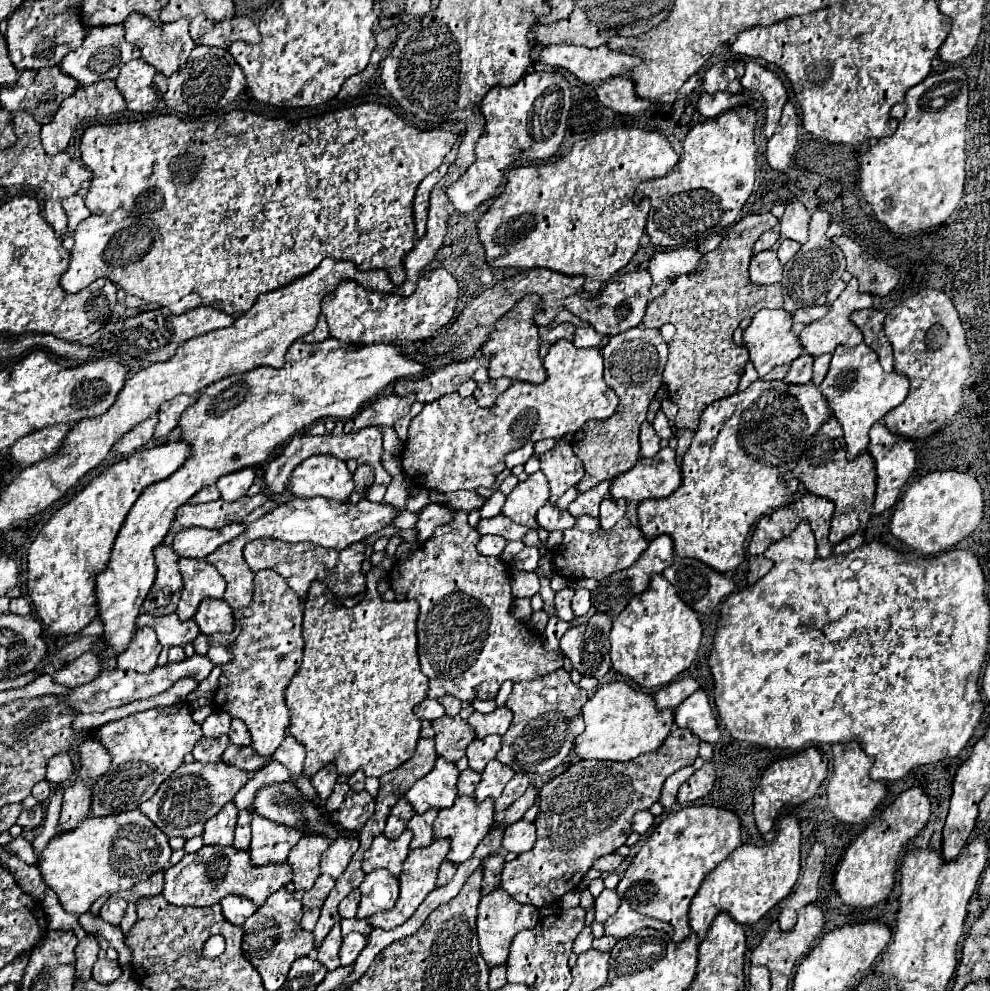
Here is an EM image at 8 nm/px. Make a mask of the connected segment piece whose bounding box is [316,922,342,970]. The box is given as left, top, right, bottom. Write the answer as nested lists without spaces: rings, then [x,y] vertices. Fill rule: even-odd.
[[[336,922],[332,926],[332,930],[328,932],[328,936],[324,938],[324,942],[316,948],[316,960],[322,962],[328,970],[338,968],[338,948],[340,948],[342,936],[340,936],[340,922]]]

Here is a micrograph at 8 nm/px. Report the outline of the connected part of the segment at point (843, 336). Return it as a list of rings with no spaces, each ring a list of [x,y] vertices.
[[[850,280],[846,290],[834,300],[832,312],[828,312],[822,320],[816,320],[808,324],[800,332],[800,342],[806,348],[810,356],[820,356],[820,354],[832,354],[838,344],[844,346],[854,346],[860,340],[854,340],[854,334],[858,328],[850,322],[852,310],[858,308],[870,308],[874,304],[872,294],[864,294],[858,290],[858,280]]]

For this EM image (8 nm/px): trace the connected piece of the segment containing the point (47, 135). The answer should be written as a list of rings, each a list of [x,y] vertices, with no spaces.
[[[98,80],[90,86],[80,86],[74,96],[68,96],[66,100],[62,100],[56,116],[52,118],[52,122],[44,124],[42,126],[42,146],[46,150],[46,154],[54,156],[62,150],[66,150],[66,146],[69,145],[70,139],[74,132],[74,128],[84,120],[84,118],[90,118],[90,116],[106,116],[106,114],[114,114],[114,112],[122,112],[126,108],[126,102],[122,100],[122,94],[118,92],[116,88],[116,82],[114,80]]]

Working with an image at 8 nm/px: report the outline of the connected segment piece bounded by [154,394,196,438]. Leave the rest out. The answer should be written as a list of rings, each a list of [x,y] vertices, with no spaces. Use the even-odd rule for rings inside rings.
[[[180,394],[176,396],[174,400],[168,400],[160,406],[160,412],[158,412],[158,426],[156,426],[156,432],[154,432],[154,438],[166,438],[176,426],[178,426],[178,420],[182,416],[182,412],[194,404],[196,398],[194,396],[188,396],[188,394]]]

